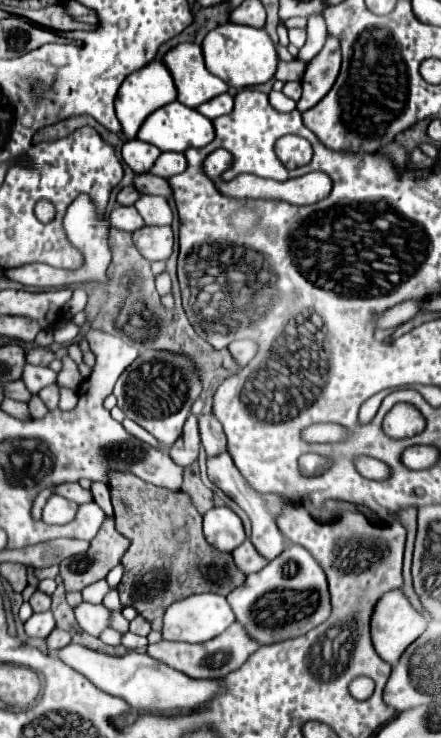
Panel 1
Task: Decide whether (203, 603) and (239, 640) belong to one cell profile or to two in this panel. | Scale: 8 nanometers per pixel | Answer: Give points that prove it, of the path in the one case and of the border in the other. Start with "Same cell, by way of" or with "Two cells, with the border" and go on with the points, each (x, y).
Two cells, with the border (163, 639), (187, 643), (207, 642), (218, 634), (223, 634), (224, 630), (236, 621)

